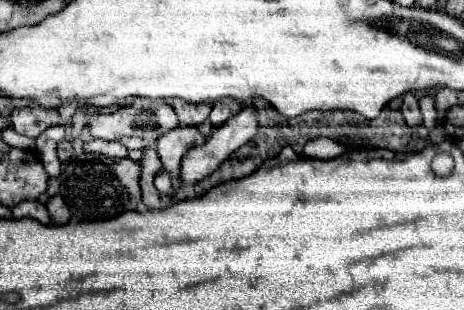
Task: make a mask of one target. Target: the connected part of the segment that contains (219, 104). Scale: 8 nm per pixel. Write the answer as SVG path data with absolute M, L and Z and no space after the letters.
M219 99L219 101L213 101L211 107L213 109L211 109L211 115L209 115L209 121L213 123L213 127L219 127L229 117L237 115L243 109L243 103L237 101L237 99Z

